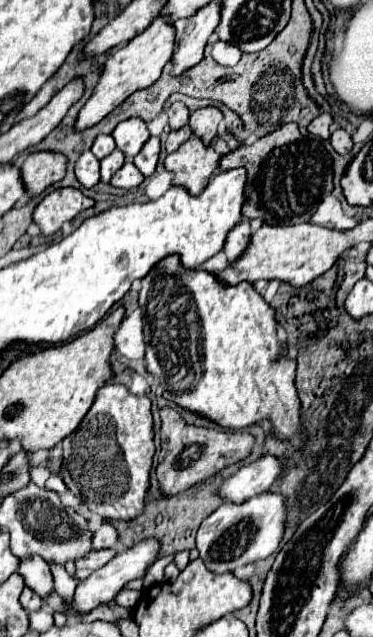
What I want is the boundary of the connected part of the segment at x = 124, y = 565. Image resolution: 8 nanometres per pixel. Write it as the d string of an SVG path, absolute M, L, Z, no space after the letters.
M145 538L145 540L137 542L133 548L127 548L125 552L117 554L111 562L107 562L103 568L95 570L87 580L83 580L83 582L77 584L73 608L75 608L77 612L89 612L91 608L97 608L97 606L103 604L103 602L113 600L113 598L117 596L117 592L121 592L127 582L145 576L147 568L157 560L159 548L161 548L161 542L159 542L159 540L155 540L155 538Z

